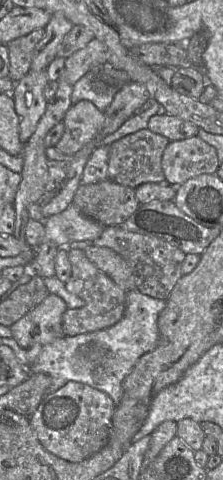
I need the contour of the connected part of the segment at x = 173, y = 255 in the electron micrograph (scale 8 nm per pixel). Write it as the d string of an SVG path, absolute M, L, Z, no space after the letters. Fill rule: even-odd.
M121 225L105 226L101 236L93 241L118 253L130 266L136 281L136 289L150 297L167 300L177 281L183 276L182 264L186 254L169 242L126 230Z

